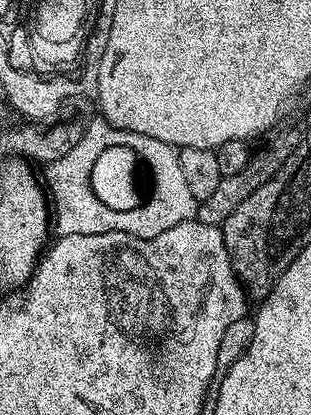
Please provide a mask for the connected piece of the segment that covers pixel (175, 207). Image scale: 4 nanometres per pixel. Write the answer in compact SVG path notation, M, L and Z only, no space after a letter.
M98 123L95 129L93 126L92 133L95 133L94 141L87 140L84 145L85 152L89 154L88 165L86 165L88 169L94 163L95 155L104 153L102 149L115 149L119 143L128 141L130 150L140 162L141 168L144 171L146 168L146 178L137 179L134 183L134 205L126 207L124 211L128 213L128 217L112 215L106 209L102 209L98 201L92 197L90 189L86 189L86 183L88 183L86 177L80 177L80 183L76 179L76 183L72 185L82 187L84 201L80 201L80 207L68 209L68 223L59 223L56 226L59 234L100 235L104 231L124 231L128 235L137 237L155 237L168 231L168 227L176 227L176 223L195 220L199 202L192 195L192 191L188 191L188 182L185 181L184 174L180 172L180 159L175 146L160 143L160 139L152 139L148 135L129 134L126 129L113 129L105 123Z

